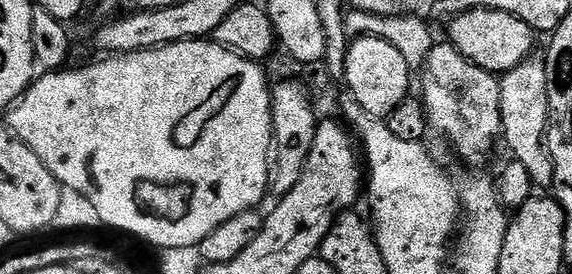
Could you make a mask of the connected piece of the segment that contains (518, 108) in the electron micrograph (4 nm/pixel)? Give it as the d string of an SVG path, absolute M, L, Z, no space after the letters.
M534 55L500 78L501 137L510 149L512 160L523 163L534 186L541 191L552 190L555 163L549 154L549 104L547 103L547 67L540 56Z

